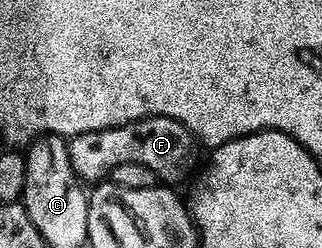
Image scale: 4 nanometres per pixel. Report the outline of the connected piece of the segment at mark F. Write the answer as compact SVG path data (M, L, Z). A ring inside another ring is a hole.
M148 115L146 119L125 125L70 136L67 148L75 178L87 185L106 180L112 169L117 165L125 165L125 161L145 165L145 169L149 169L156 180L164 184L179 185L175 183L192 178L191 170L195 167L195 158L200 150L195 136L189 129L185 129L185 125L181 125L181 121L173 121L173 117L164 115Z

